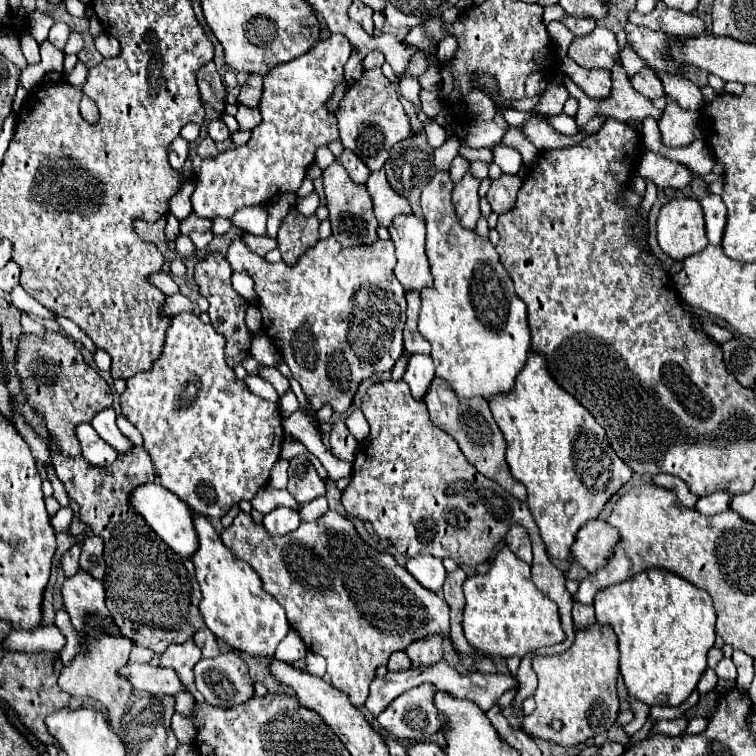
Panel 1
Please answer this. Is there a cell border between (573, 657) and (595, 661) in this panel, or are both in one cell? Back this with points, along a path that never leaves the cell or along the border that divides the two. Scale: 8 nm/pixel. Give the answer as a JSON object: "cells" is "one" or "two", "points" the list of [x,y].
{"cells":"one","points":[[584,664]]}

